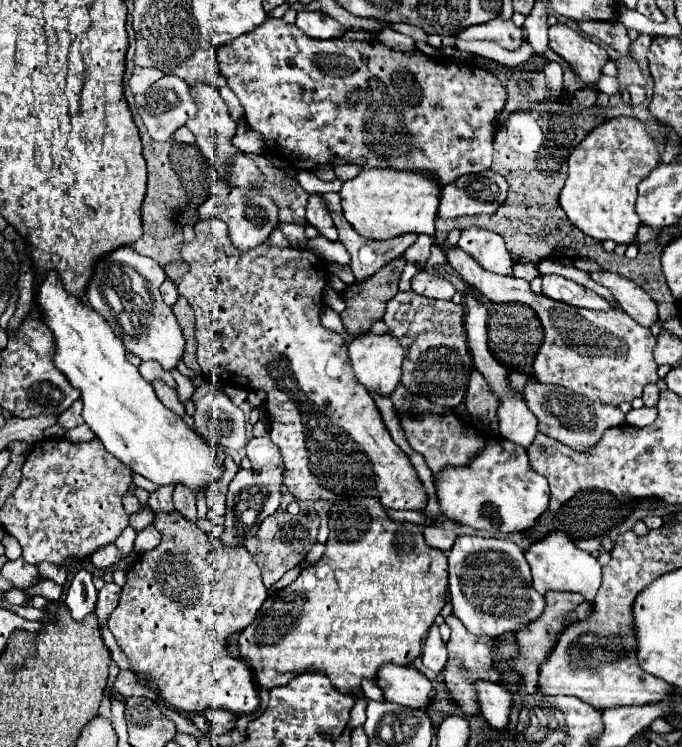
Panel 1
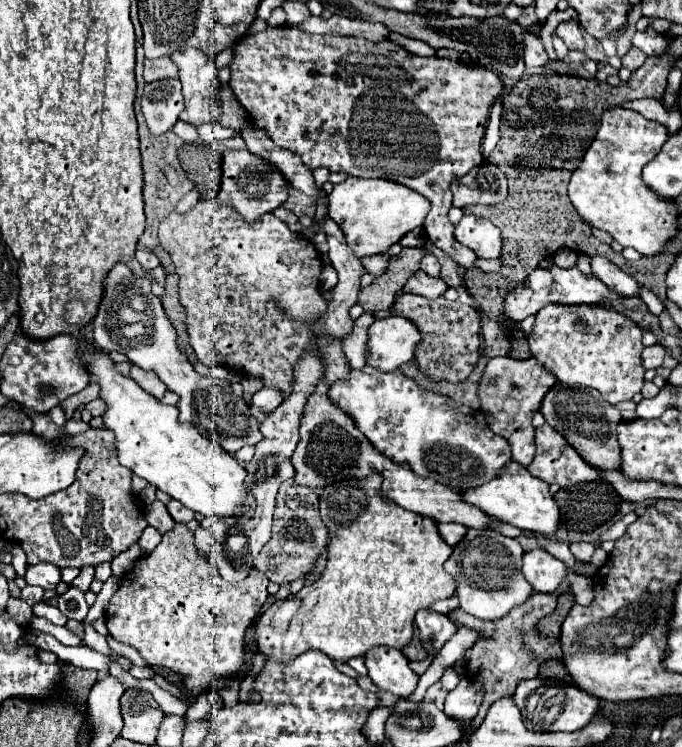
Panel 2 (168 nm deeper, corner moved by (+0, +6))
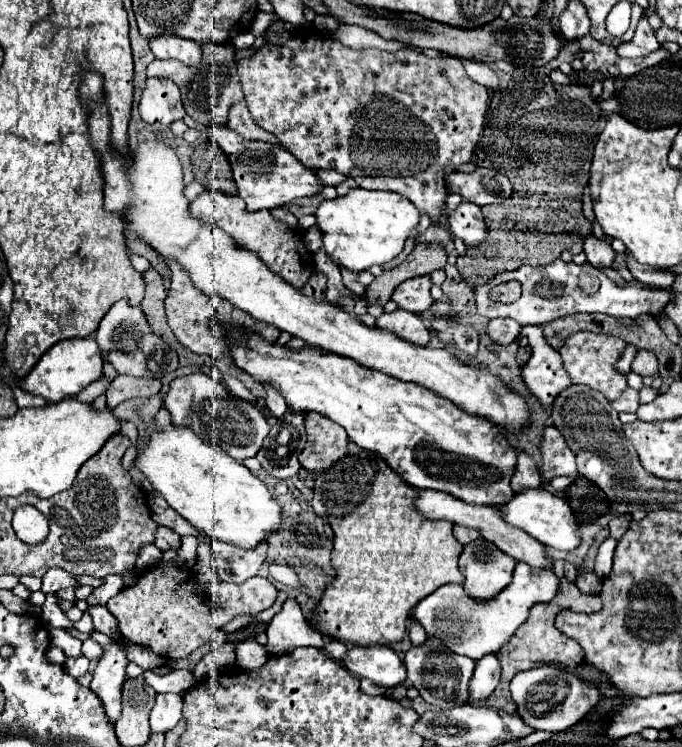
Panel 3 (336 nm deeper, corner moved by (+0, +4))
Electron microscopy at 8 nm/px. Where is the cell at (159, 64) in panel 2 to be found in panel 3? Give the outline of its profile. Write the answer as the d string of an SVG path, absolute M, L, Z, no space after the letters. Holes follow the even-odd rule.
M230 42L226 44L206 44L202 46L204 50L204 64L198 68L184 66L178 60L154 60L148 66L148 78L170 78L172 82L178 84L182 92L182 102L184 110L188 116L192 116L196 122L204 126L222 126L226 128L228 122L228 112L230 104L236 104L238 100L244 100L240 80L236 74L236 64L234 64L234 46Z

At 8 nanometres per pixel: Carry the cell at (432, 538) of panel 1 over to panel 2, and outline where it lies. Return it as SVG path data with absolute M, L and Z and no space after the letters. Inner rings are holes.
M438 524L438 528L440 528L440 536L450 544L450 546L456 546L462 538L464 538L464 534L466 534L466 526L462 526L462 524Z

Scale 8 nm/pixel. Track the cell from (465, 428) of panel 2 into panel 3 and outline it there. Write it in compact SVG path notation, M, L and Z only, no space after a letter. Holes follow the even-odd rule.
M236 330L230 334L230 340L234 342L232 346L232 358L236 362L236 366L240 366L242 370L246 370L256 382L270 382L274 384L280 394L286 398L288 406L292 406L294 410L302 410L302 412L320 412L322 416L328 416L330 420L334 420L336 424L344 426L344 430L348 432L350 440L356 442L362 450L370 450L370 452L376 452L384 458L384 462L404 478L404 482L408 482L410 486L416 486L416 488L432 488L432 490L442 490L442 492L448 492L460 500L466 500L470 504L488 504L488 506L496 506L496 504L504 504L506 500L512 498L512 488L510 488L510 478L514 474L514 468L516 468L516 452L514 448L508 444L508 440L504 438L504 434L492 424L488 422L486 418L482 416L468 416L468 412L462 412L462 408L458 408L454 402L450 400L444 400L440 398L438 394L430 392L428 388L422 388L418 384L408 384L408 382L402 382L402 380L394 380L394 376L386 376L384 372L374 372L372 368L362 368L362 364L358 362L352 362L348 360L346 356L338 356L338 354L326 354L326 352L320 352L320 350L310 350L310 348L300 348L300 350L286 350L284 346L280 344L270 344L270 342L264 342L258 334L248 334L248 332L242 332Z

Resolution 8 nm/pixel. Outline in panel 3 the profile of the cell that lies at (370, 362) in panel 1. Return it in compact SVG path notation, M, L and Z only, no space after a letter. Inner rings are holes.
M396 310L392 314L382 314L376 320L376 326L380 330L392 332L398 338L418 344L418 346L426 346L430 340L430 330L426 328L424 320L418 314L412 314L408 310Z

